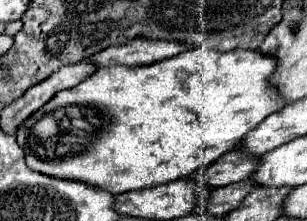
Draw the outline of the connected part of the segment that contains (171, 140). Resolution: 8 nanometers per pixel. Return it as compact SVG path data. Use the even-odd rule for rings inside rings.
M192 47L178 53L176 57L156 61L152 65L142 65L142 67L98 69L76 87L68 91L60 91L60 95L52 97L40 111L32 115L32 119L24 121L18 127L16 141L26 151L28 167L32 171L42 171L44 175L86 181L92 183L94 187L106 187L116 195L132 189L164 185L176 179L196 175L196 171L212 165L220 155L232 151L234 147L240 147L242 137L246 137L258 123L262 123L266 115L286 105L278 87L272 85L274 73L276 73L276 59L272 59L270 55L262 55L260 51L250 51L250 49L216 51L210 47ZM64 105L98 107L102 115L112 119L112 123L94 141L86 141L84 147L76 149L76 153L64 153L66 157L58 157L60 153L52 153L56 157L42 159L36 153L32 153L32 149L28 147L28 139L32 137L32 127L44 115Z

